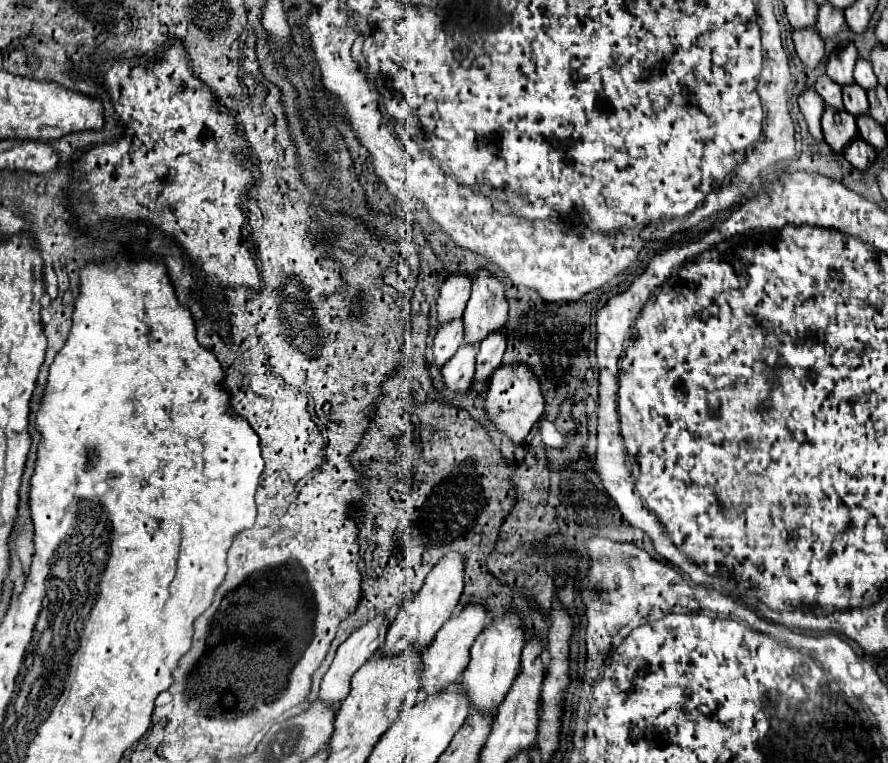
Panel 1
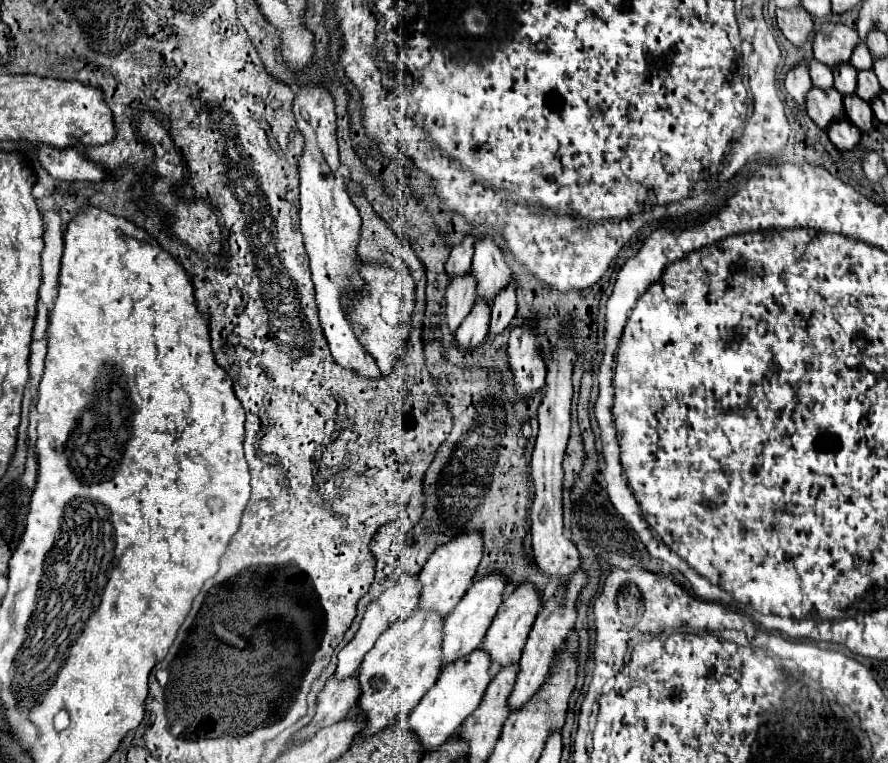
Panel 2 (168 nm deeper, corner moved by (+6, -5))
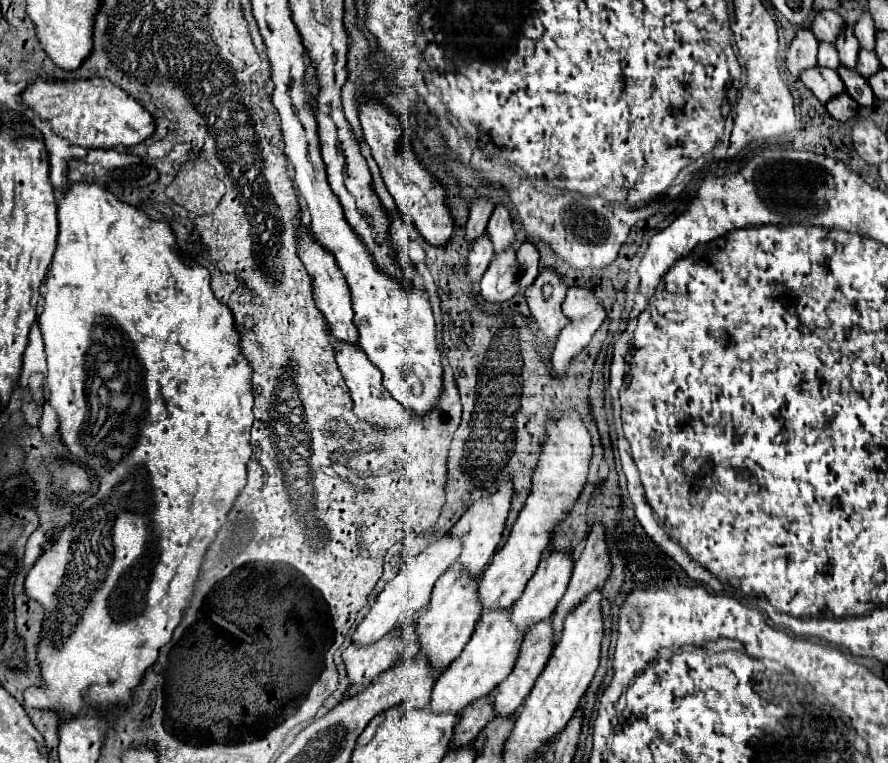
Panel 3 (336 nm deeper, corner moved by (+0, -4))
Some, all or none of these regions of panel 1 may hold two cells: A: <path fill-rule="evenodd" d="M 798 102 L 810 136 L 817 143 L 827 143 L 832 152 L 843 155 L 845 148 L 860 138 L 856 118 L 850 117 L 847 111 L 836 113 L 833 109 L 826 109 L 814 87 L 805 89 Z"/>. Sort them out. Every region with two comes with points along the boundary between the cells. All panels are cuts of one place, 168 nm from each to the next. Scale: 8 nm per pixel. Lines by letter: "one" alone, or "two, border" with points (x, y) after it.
A: two, border (826, 109), (820, 118), (824, 142)

